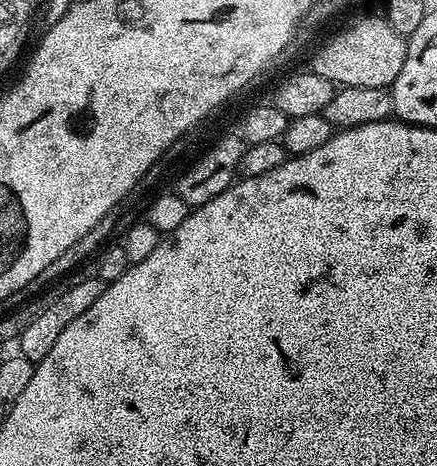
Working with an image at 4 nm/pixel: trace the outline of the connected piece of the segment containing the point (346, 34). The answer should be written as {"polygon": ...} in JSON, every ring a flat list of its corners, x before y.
{"polygon":[[385,16,362,17,355,25,340,30,331,41,319,47,312,71,342,87,355,85,390,89,404,67,407,44,407,38,397,33]]}

